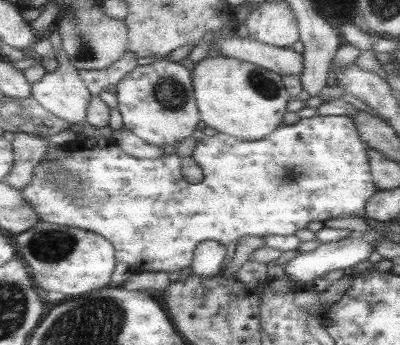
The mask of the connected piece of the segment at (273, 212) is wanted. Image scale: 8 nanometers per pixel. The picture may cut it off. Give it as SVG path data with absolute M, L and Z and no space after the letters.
M315 114L311 118L301 118L296 124L279 125L269 136L261 140L253 142L243 142L223 133L213 136L205 135L196 142L196 147L192 153L193 160L197 162L199 168L204 172L203 182L188 183L181 175L181 158L174 154L164 154L156 159L135 158L133 155L124 153L124 150L118 147L117 144L112 145L111 142L103 138L96 139L95 137L86 137L81 140L77 138L72 143L63 145L55 145L55 148L48 151L48 156L52 162L56 162L60 168L64 168L70 176L76 176L80 185L76 193L68 193L56 187L54 176L48 171L48 168L39 163L33 169L32 177L22 188L22 195L26 204L28 204L34 212L37 213L39 221L43 223L53 224L57 226L71 226L71 228L79 228L88 230L89 232L98 234L113 243L116 259L127 264L128 273L142 272L166 272L173 274L179 272L182 268L189 268L192 263L195 247L197 243L204 240L216 240L225 245L226 255L223 262L228 264L235 256L236 245L243 236L291 236L295 232L307 229L309 222L325 223L330 219L344 217L363 217L365 218L365 205L367 201L379 190L378 186L373 182L370 173L369 155L366 149L366 142L361 140L356 124L353 118L347 115L318 115Z

